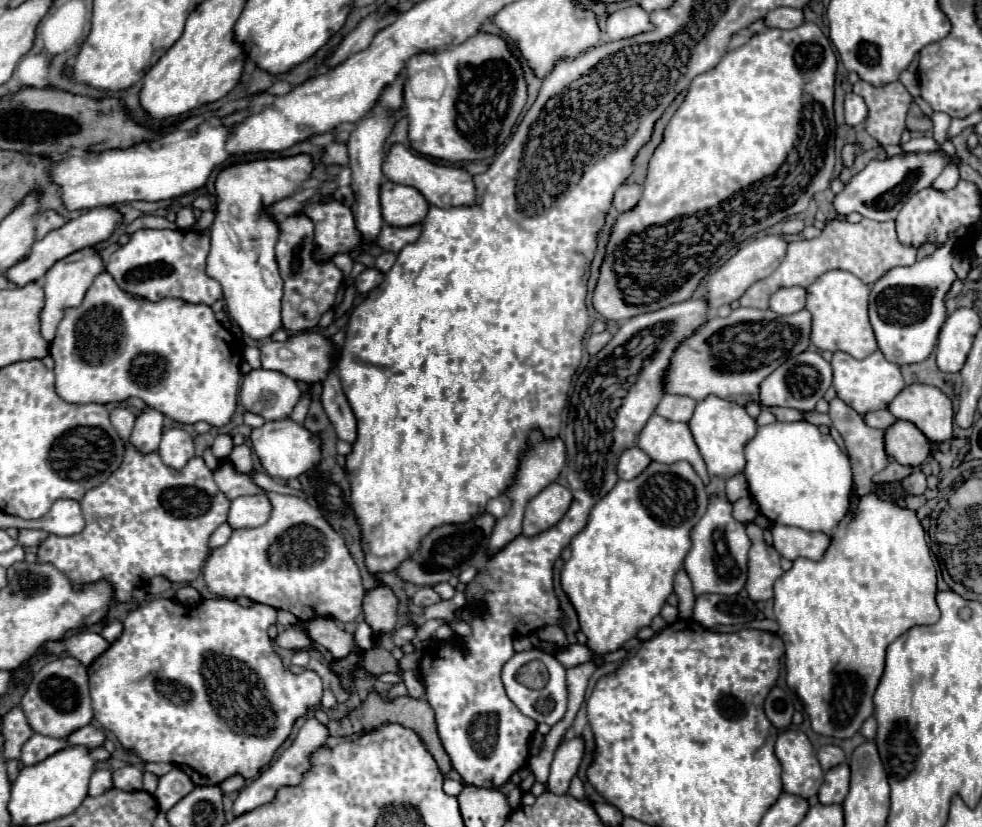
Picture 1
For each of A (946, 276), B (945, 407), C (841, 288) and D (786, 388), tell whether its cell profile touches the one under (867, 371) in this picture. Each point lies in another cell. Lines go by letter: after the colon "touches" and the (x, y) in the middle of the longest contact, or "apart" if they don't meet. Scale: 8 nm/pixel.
A: touches (886, 358)
B: touches (895, 395)
C: touches (855, 357)
D: touches (832, 374)

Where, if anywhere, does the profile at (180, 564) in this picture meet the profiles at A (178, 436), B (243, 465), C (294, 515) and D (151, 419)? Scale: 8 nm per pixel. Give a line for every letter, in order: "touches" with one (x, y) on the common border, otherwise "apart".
A: touches (173, 467)
B: apart
C: touches (203, 564)
D: touches (139, 451)

